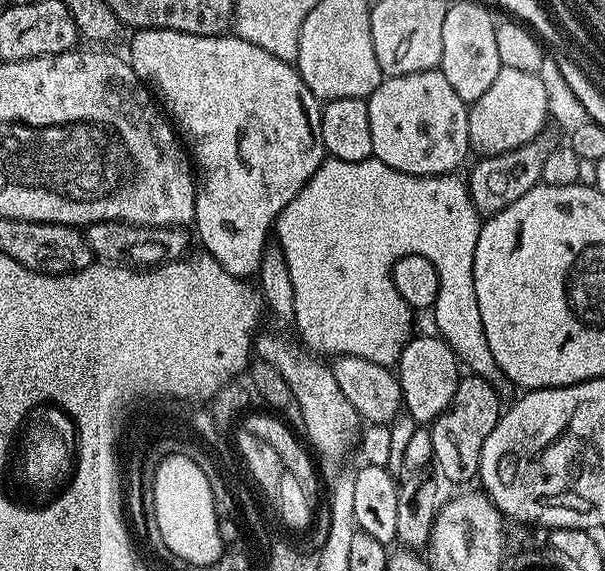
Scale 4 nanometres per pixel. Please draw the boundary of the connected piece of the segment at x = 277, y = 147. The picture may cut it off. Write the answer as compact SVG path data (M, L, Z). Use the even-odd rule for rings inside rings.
M140 28L131 36L134 37L130 40L128 62L132 66L132 70L142 79L143 84L149 86L156 93L161 107L168 113L169 119L176 125L177 131L184 137L185 143L192 153L192 160L196 165L197 175L200 177L200 183L196 188L198 197L192 224L193 227L198 227L198 236L202 239L203 246L206 247L203 249L212 258L216 258L216 262L220 262L220 266L224 266L224 270L228 270L228 274L243 278L253 277L261 266L262 252L268 247L266 235L269 234L270 227L273 224L275 227L276 221L288 206L288 202L292 202L292 198L296 198L300 194L300 190L310 181L312 174L316 174L316 170L322 165L323 160L327 159L328 153L320 136L322 104L318 97L312 94L312 90L308 90L308 86L303 82L302 75L299 74L294 64L286 64L280 58L268 54L268 50L260 50L260 46L252 46L252 42L241 40L236 35L197 36L196 34L180 34L176 30Z

